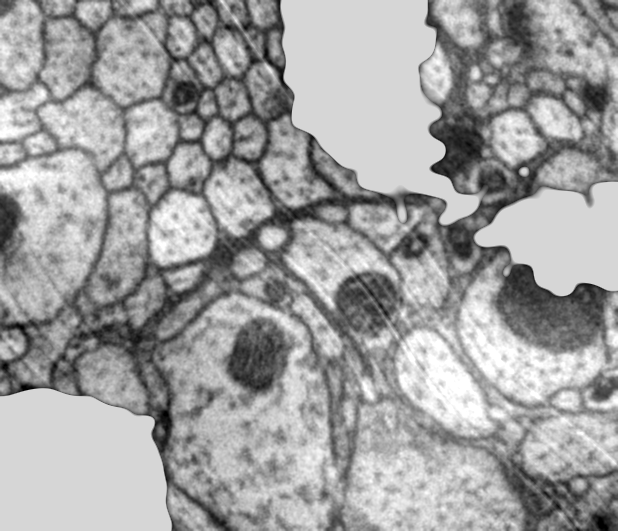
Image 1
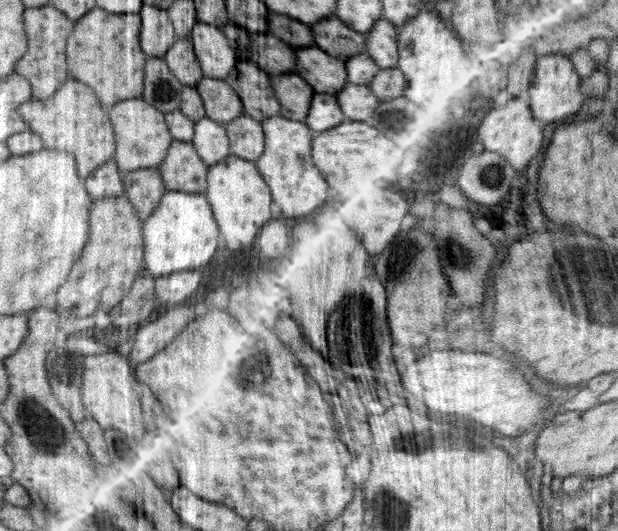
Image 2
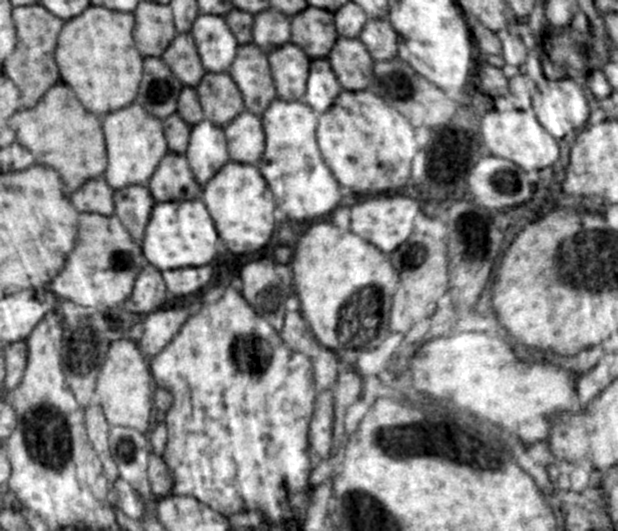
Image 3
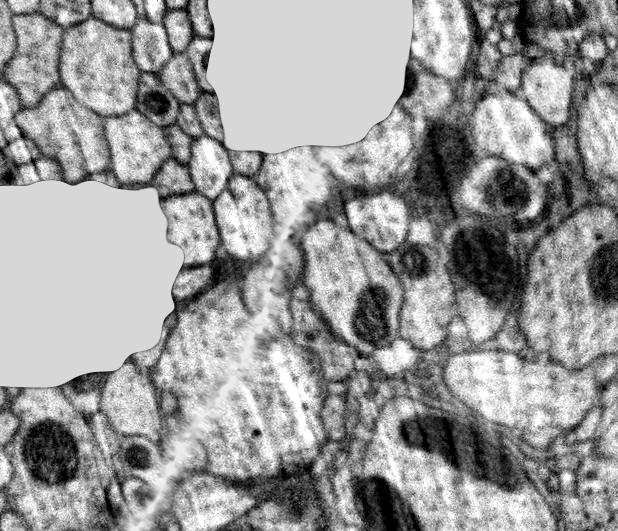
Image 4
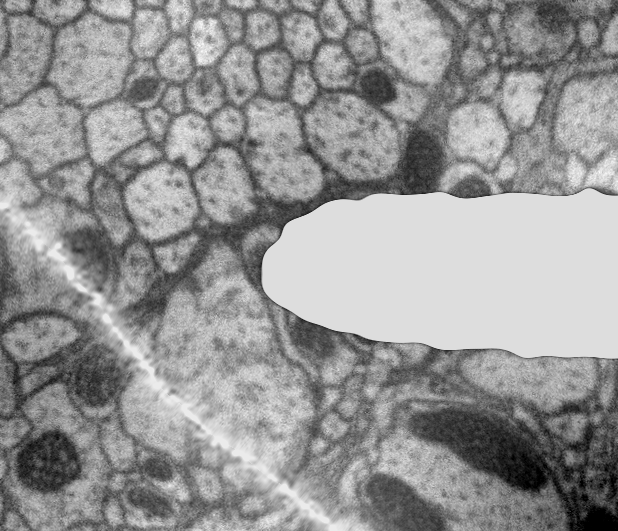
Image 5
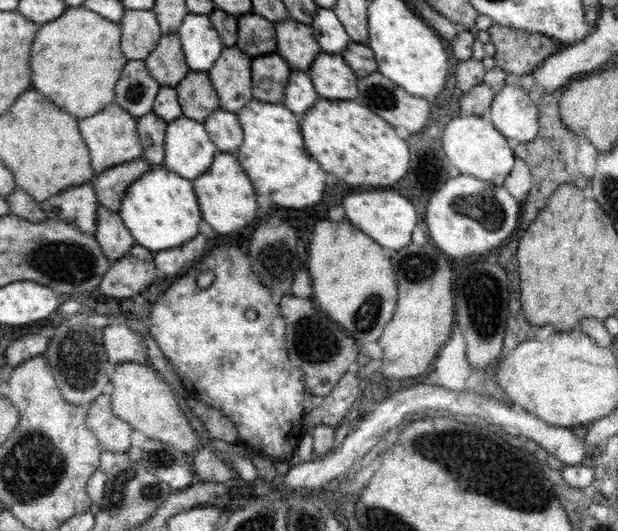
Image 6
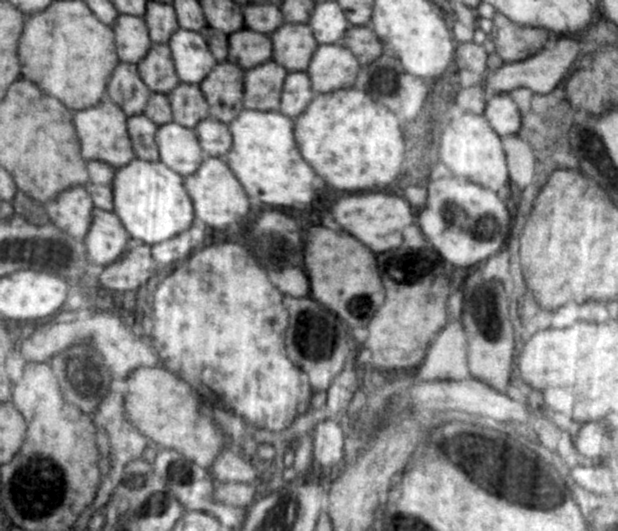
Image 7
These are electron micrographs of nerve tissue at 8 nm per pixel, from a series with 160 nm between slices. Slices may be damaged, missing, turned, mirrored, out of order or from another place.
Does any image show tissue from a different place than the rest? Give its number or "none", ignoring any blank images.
none

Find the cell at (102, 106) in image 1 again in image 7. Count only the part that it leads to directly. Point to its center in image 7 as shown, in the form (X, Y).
(33, 137)

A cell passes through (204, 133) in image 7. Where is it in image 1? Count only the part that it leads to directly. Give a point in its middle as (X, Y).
(249, 141)

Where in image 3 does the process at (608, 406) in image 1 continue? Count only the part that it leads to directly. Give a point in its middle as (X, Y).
(589, 385)

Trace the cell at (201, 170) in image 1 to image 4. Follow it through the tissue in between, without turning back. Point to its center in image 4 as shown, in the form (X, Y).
(176, 178)

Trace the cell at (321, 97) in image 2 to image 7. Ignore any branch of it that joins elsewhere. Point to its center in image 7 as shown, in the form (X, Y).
(296, 96)

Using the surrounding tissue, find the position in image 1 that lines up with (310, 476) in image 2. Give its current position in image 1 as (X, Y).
(292, 490)

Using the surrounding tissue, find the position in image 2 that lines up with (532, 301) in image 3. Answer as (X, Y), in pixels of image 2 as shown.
(557, 318)

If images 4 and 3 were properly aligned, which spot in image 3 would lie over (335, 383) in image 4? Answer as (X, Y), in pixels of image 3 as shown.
(321, 394)

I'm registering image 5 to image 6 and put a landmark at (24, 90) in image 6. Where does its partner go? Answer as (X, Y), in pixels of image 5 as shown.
(28, 87)

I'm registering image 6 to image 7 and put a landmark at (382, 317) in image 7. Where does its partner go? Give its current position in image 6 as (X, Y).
(388, 326)

